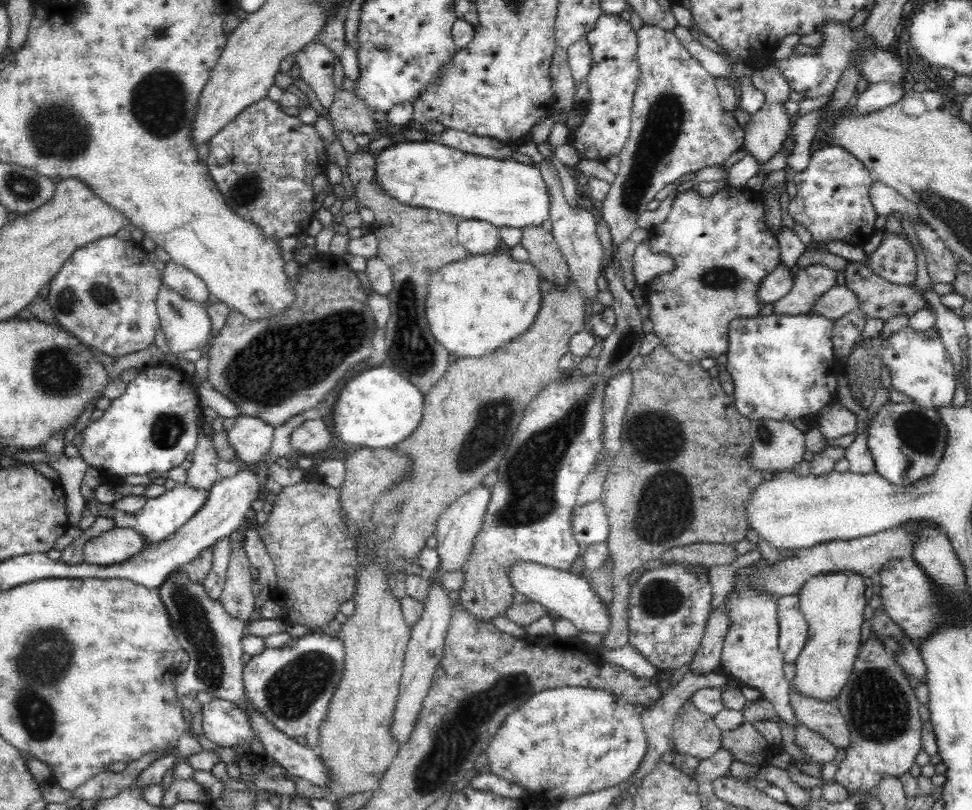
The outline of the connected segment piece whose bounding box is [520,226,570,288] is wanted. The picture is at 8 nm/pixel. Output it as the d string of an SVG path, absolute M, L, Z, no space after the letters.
M528 226L522 228L522 238L520 244L528 250L530 254L530 264L536 268L536 272L550 280L556 286L566 286L568 284L568 274L570 274L570 266L564 260L562 250L556 246L554 236L546 230L542 230L542 226Z

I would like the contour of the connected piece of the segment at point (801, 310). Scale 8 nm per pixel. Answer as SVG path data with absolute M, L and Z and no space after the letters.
M810 264L806 268L800 268L794 276L794 286L788 296L780 298L774 306L774 314L782 316L798 316L798 314L810 314L816 300L824 296L824 292L830 292L834 288L838 278L838 270L832 270L822 264Z

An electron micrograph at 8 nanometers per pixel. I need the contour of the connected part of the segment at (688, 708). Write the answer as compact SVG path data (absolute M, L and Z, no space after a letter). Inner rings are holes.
M688 696L672 728L672 748L676 754L692 756L702 762L722 750L722 732L714 718L702 714L694 706L694 698Z

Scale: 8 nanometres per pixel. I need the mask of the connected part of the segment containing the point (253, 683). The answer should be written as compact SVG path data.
M310 632L304 636L290 638L282 648L264 648L258 656L250 656L242 670L242 686L248 706L262 714L268 724L272 724L278 732L286 734L288 738L304 738L308 748L320 750L320 728L328 716L328 706L344 678L344 664L346 664L346 648L342 636L330 632Z

